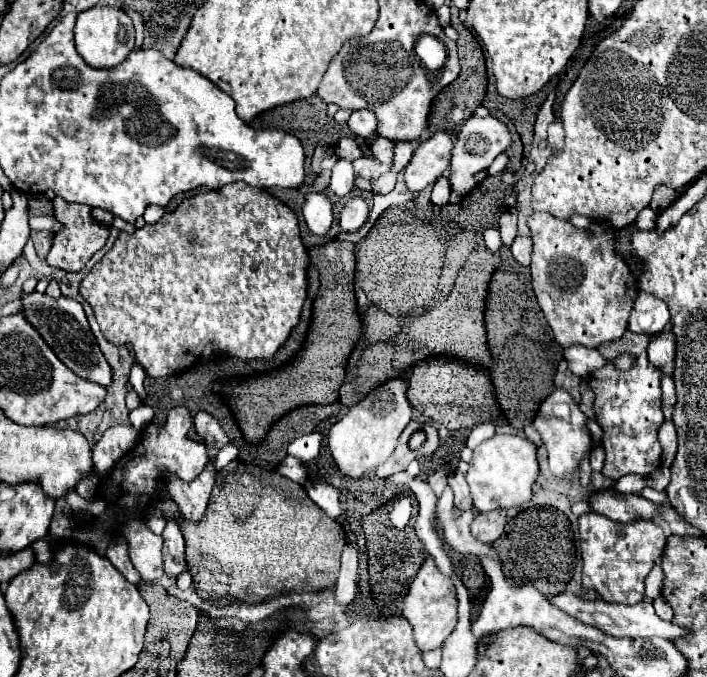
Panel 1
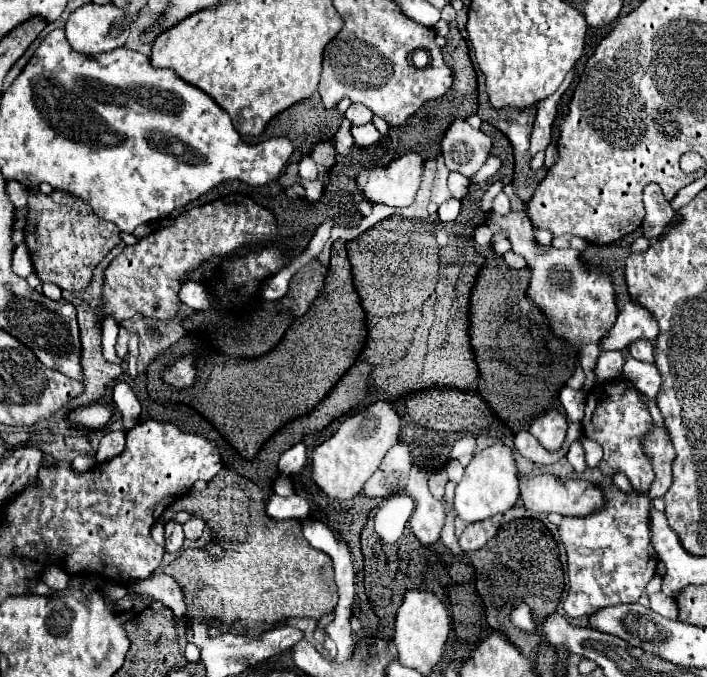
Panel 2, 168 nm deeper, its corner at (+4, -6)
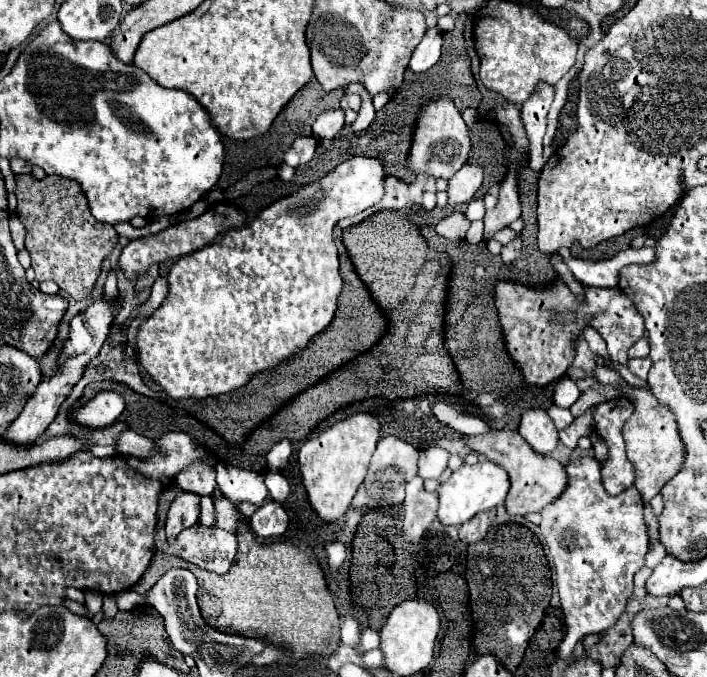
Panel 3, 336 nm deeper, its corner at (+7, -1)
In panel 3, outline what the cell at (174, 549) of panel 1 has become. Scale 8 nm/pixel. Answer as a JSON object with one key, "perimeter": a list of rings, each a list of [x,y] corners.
{"perimeter":[[[183,493],[179,495],[169,509],[167,523],[165,523],[165,533],[167,539],[177,537],[183,529],[191,527],[199,517],[199,495],[195,493]]]}

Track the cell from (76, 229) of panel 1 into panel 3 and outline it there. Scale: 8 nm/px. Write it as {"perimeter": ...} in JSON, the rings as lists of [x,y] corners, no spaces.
{"perimeter":[[[17,177],[17,215],[27,231],[25,247],[31,255],[31,267],[37,273],[37,281],[55,281],[63,291],[67,291],[73,299],[83,301],[91,295],[95,289],[95,283],[101,273],[103,259],[113,251],[117,243],[117,231],[109,223],[101,223],[91,215],[91,209],[87,205],[87,197],[79,183],[63,177],[45,177],[37,181],[35,177]]]}

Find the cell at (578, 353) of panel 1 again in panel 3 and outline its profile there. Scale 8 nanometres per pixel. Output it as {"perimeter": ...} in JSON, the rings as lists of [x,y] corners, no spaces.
{"perimeter":[[[645,337],[639,339],[639,341],[627,351],[627,357],[629,357],[629,359],[631,359],[631,357],[645,357],[645,355],[649,355],[649,343],[647,343]]]}

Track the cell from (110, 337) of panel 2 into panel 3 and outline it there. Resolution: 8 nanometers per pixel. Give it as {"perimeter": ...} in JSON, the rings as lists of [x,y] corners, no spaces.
{"perimeter":[[[114,272],[109,273],[104,285],[103,294],[108,299],[116,299],[119,297],[117,277]]]}

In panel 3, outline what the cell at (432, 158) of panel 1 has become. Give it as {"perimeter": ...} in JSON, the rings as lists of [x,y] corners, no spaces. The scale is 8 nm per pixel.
{"perimeter":[[[351,157],[337,165],[321,181],[307,185],[291,197],[263,209],[249,225],[227,231],[211,247],[181,257],[169,271],[169,295],[161,307],[139,327],[137,351],[143,369],[171,397],[209,397],[227,393],[247,383],[261,369],[303,349],[333,319],[343,287],[339,253],[331,229],[339,219],[357,215],[379,203],[385,195],[385,167],[373,157]]]}

